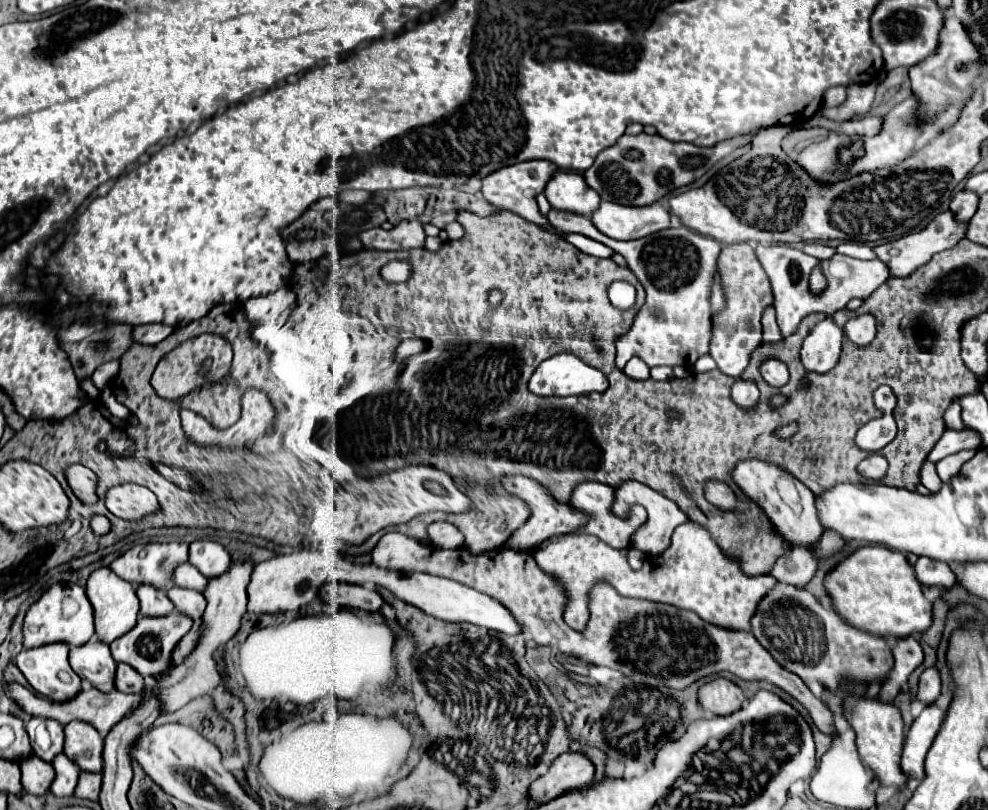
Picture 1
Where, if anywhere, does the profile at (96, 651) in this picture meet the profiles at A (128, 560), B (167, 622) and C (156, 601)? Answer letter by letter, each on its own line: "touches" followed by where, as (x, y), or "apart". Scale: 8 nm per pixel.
A: apart
B: touches (111, 654)
C: apart

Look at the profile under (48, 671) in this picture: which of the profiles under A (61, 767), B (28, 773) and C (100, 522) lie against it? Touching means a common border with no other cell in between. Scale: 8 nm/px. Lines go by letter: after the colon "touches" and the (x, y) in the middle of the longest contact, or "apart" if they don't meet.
A: apart
B: apart
C: apart

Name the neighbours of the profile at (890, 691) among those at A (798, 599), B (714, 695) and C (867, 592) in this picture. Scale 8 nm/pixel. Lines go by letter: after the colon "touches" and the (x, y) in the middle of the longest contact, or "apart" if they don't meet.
A: touches (892, 665)
B: apart
C: touches (906, 637)

